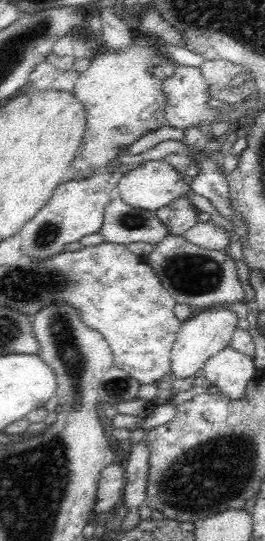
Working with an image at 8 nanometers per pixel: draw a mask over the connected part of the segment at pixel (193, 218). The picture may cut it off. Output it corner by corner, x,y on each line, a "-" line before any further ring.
187,196
175,199
167,207
155,210
155,216
167,227
167,234
183,236
197,223
197,215

